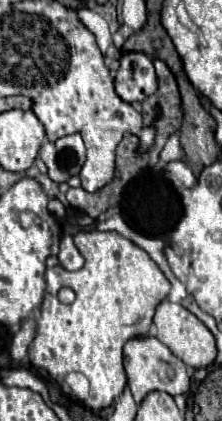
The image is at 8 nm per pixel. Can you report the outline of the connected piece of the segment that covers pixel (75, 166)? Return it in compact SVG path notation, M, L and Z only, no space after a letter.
M73 134L73 136L63 136L55 142L45 142L39 150L39 158L47 164L49 172L47 176L55 182L55 184L61 184L61 182L67 182L71 176L77 176L85 164L85 144L81 140L79 134Z

